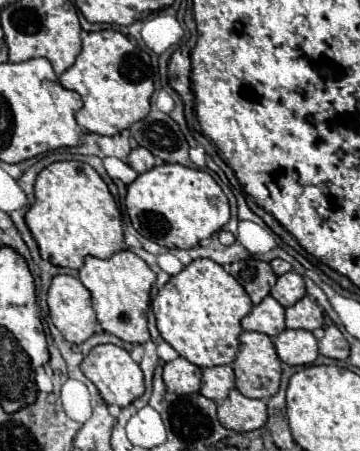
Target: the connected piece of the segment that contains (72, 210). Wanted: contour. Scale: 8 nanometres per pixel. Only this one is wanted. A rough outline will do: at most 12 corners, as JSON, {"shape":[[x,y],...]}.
{"shape":[[88,163],[36,177],[26,225],[44,261],[80,269],[126,249]]}

